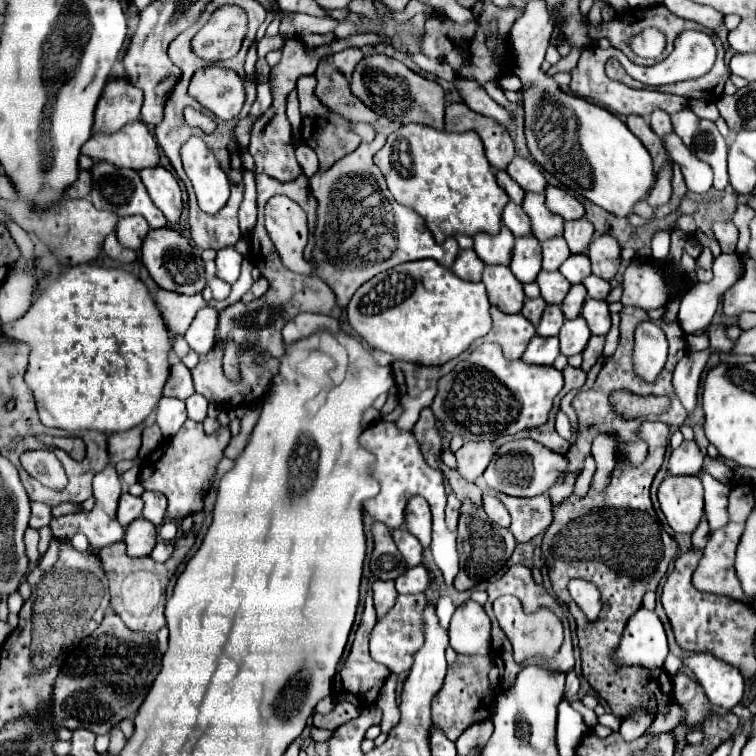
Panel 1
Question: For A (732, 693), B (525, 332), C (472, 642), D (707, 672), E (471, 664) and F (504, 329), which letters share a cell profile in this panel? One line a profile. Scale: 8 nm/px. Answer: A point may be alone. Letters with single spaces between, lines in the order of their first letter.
A D
B F
C
E

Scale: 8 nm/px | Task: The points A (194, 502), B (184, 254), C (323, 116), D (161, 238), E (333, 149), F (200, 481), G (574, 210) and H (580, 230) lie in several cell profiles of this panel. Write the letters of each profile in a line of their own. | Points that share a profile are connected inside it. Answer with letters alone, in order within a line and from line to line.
A F
B D
C E
G
H

